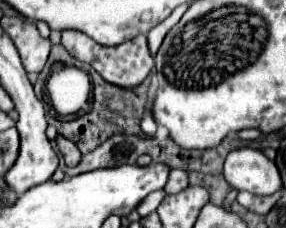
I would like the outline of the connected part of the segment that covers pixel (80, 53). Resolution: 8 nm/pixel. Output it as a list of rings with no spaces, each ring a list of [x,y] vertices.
[[[64,31],[62,33],[62,45],[80,61],[86,61],[90,63],[106,81],[110,83],[116,83],[120,87],[134,87],[136,83],[142,83],[146,79],[146,75],[150,73],[150,69],[154,67],[154,59],[148,51],[148,39],[146,35],[136,35],[134,39],[130,41],[124,41],[120,45],[112,45],[112,47],[106,47],[106,45],[100,45],[96,43],[94,39],[90,39],[88,35],[80,33],[80,31]]]

